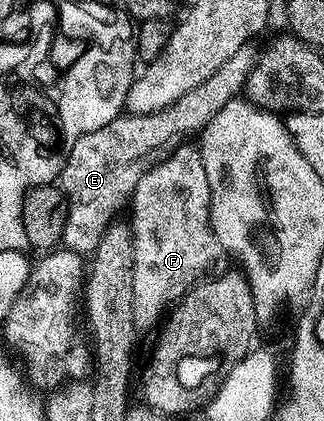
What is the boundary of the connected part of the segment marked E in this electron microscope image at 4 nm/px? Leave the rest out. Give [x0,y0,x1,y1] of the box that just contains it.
[59,47,251,254]

